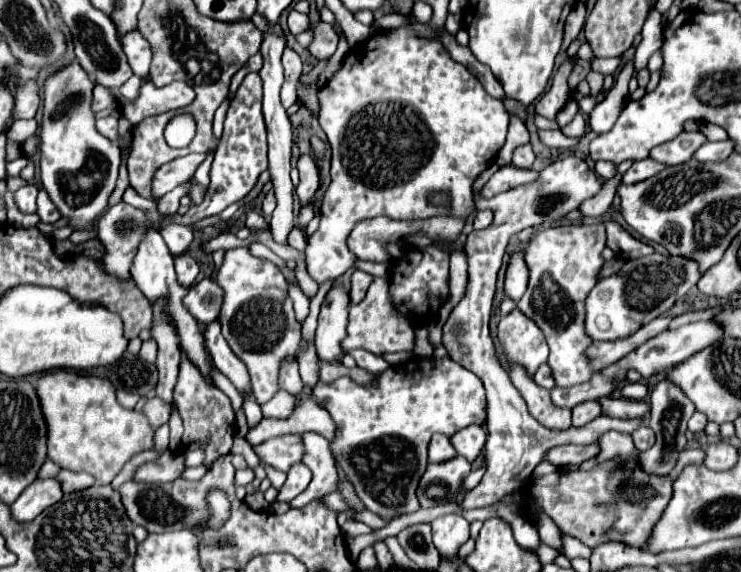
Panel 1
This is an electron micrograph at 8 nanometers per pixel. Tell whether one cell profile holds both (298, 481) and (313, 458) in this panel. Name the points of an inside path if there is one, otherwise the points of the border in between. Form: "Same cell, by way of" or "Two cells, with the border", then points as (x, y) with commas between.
Two cells, with the border (290, 504), (300, 493), (306, 490), (313, 477), (312, 472), (301, 462)

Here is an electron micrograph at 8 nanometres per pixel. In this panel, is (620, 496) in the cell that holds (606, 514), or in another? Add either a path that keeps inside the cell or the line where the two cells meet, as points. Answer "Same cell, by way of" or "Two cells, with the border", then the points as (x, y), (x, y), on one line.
Same cell, by way of (613, 504)

